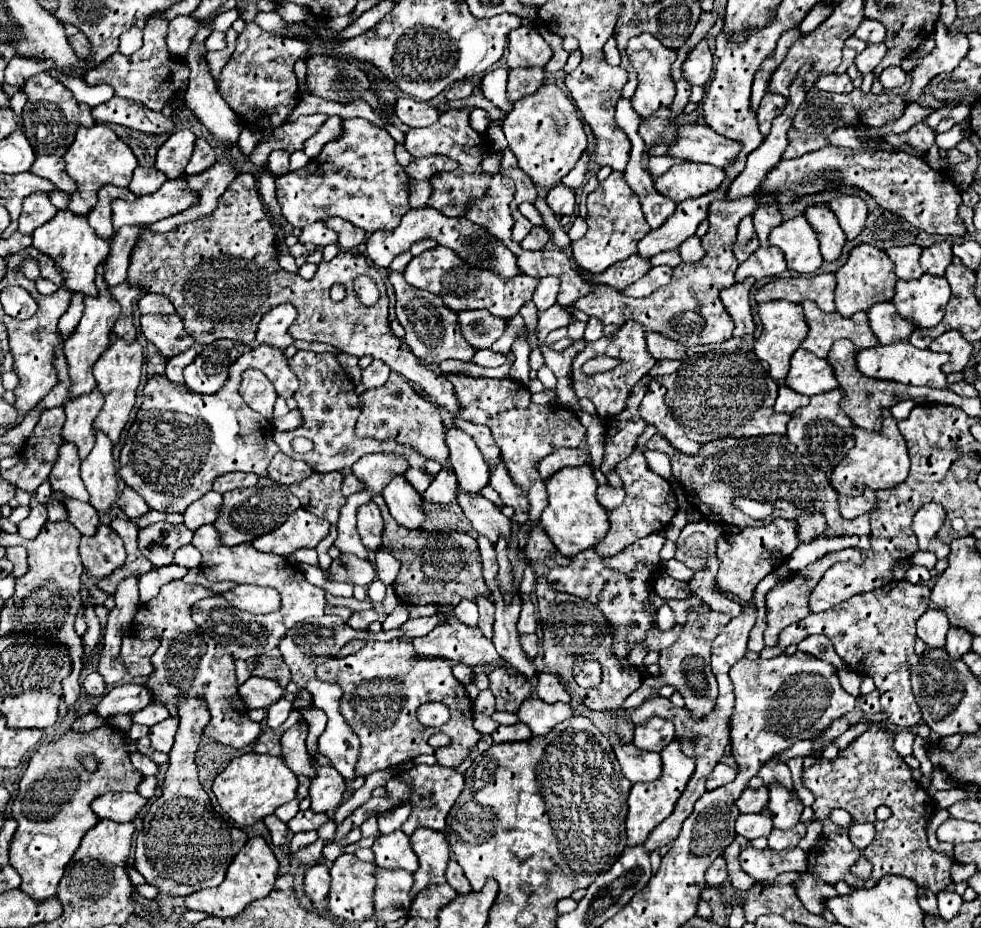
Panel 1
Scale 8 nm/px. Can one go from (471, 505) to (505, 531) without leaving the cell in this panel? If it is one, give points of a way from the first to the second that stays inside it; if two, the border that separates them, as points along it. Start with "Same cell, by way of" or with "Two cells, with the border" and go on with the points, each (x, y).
Same cell, by way of (487, 516)

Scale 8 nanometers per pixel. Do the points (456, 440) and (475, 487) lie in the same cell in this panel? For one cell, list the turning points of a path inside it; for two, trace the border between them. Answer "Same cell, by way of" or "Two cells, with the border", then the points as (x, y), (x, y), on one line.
Same cell, by way of (467, 463)

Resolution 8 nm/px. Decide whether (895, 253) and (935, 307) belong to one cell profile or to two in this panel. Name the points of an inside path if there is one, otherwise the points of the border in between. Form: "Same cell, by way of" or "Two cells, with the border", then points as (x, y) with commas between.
Two cells, with the border (898, 280), (910, 281), (920, 279), (924, 274)

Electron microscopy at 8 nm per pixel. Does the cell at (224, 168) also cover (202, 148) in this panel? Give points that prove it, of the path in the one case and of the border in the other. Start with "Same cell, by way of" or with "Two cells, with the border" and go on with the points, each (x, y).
Two cells, with the border (186, 176), (196, 175), (202, 173), (203, 171), (206, 171), (207, 169), (210, 169), (211, 165), (214, 165), (216, 163), (218, 157)

